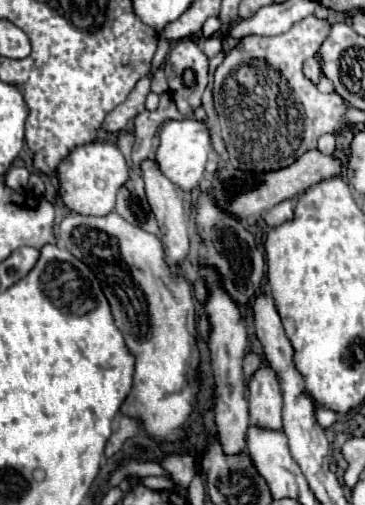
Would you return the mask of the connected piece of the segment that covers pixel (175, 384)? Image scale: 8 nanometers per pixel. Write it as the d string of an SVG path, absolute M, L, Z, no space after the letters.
M70 213L60 223L60 239L74 257L82 259L98 275L98 281L102 283L102 289L110 301L116 325L124 335L130 353L136 357L134 385L120 411L124 415L140 419L146 431L152 433L156 439L180 439L180 427L192 411L196 393L192 389L192 379L196 377L196 367L200 361L196 347L196 307L182 269L168 267L164 263L164 249L156 235L142 231L140 227L128 223L116 213L108 213L104 217L86 217Z

